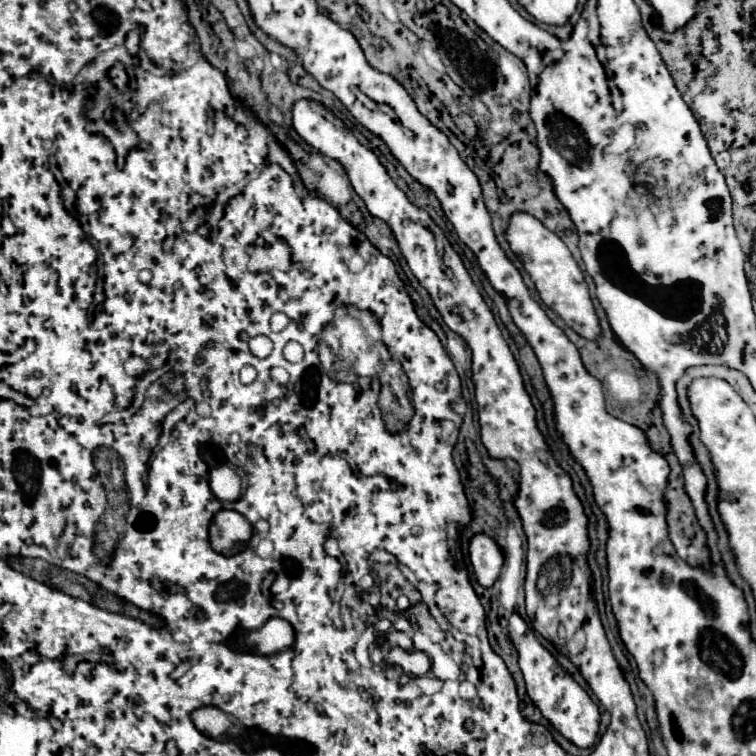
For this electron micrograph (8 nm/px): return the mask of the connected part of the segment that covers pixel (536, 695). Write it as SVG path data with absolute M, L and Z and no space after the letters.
M517 612L508 620L510 640L516 644L518 664L526 680L526 690L532 702L540 708L540 712L550 720L550 724L564 734L578 748L594 746L600 728L600 712L598 706L590 700L586 690L576 684L576 680L558 664L558 660L542 646L533 630L530 630L526 620Z

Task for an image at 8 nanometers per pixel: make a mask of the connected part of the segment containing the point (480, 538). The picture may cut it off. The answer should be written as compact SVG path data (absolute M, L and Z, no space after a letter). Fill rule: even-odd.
M476 534L474 540L470 542L470 562L474 566L478 582L490 588L501 573L504 556L490 536Z

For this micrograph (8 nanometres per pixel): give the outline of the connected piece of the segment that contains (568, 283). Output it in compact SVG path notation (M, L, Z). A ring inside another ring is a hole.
M526 212L512 214L508 230L506 230L506 240L510 242L512 252L522 260L524 268L528 270L532 282L538 288L542 302L548 308L552 308L576 334L580 334L586 340L598 340L600 338L600 318L588 294L584 274L578 268L566 244L554 232L550 232L542 222L538 222L534 216Z

